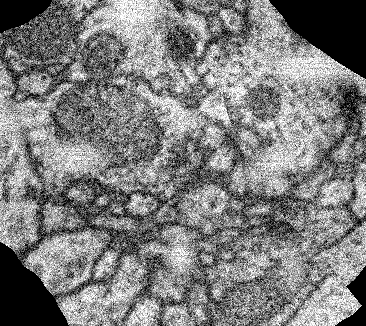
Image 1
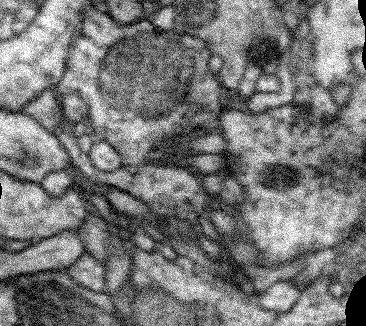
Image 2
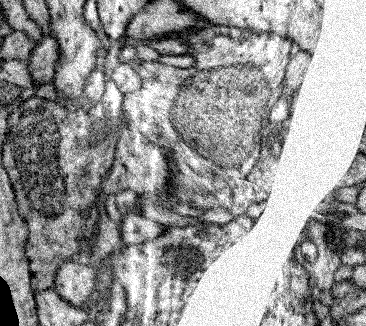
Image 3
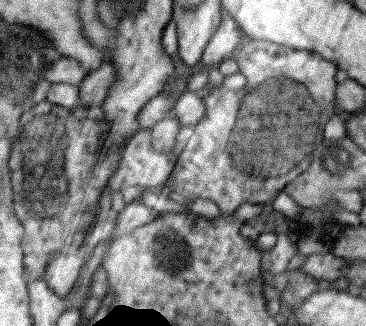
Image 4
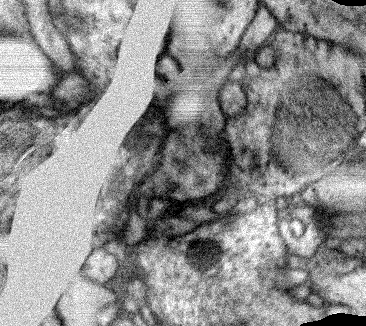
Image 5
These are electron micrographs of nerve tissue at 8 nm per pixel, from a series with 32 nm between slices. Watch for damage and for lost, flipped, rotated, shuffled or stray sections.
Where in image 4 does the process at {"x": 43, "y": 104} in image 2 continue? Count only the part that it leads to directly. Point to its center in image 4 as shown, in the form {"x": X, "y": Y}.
{"x": 223, "y": 42}

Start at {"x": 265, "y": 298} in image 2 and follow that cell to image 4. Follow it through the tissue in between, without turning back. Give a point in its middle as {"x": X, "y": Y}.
{"x": 61, "y": 276}

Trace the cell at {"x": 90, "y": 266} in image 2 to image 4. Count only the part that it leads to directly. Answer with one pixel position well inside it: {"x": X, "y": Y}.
{"x": 64, "y": 71}

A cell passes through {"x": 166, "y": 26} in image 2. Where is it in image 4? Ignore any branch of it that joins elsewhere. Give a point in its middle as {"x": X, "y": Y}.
{"x": 336, "y": 128}

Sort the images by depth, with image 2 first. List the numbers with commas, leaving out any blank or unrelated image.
2, 1, 5, 3, 4

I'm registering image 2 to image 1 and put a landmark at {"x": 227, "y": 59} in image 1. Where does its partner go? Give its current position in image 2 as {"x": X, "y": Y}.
{"x": 289, "y": 127}

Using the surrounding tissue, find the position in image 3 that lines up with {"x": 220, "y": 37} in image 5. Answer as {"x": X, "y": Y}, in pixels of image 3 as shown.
{"x": 109, "y": 16}

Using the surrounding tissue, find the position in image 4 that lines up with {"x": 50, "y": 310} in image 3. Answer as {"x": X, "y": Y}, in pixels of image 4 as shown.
{"x": 39, "y": 298}

